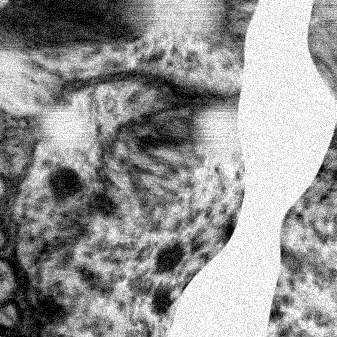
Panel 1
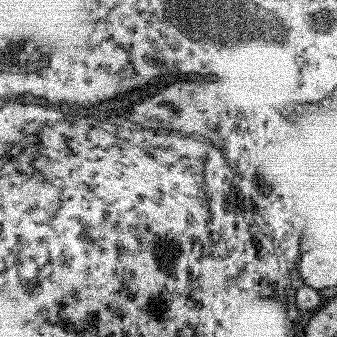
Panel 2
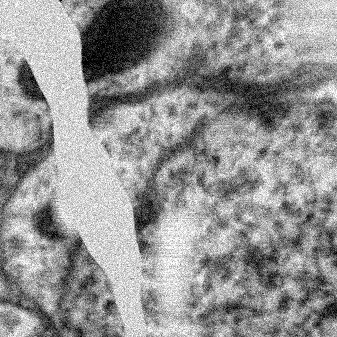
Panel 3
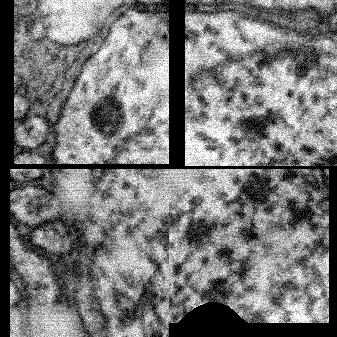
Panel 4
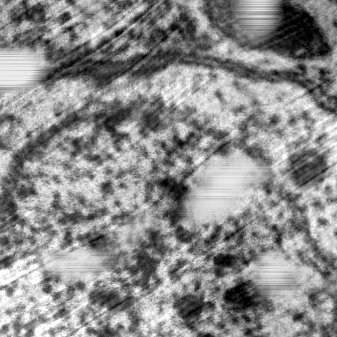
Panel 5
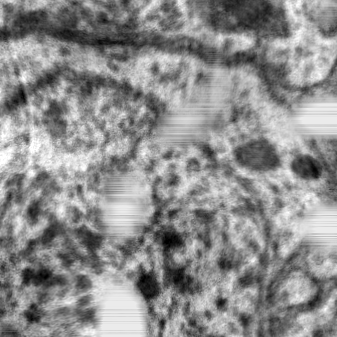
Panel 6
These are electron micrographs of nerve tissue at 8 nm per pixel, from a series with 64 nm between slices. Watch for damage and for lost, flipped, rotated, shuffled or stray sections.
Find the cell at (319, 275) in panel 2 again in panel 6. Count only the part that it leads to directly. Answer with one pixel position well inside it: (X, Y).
(336, 258)

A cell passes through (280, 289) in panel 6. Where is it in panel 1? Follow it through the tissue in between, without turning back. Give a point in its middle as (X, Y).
(9, 318)

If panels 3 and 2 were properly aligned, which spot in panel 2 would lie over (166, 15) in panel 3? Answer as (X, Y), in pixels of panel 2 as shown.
(176, 4)

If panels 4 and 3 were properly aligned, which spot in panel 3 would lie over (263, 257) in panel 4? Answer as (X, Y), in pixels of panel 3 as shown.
(282, 328)

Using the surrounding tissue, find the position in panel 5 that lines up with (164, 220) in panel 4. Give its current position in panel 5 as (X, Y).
(247, 285)

